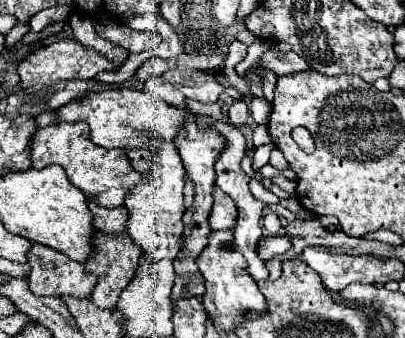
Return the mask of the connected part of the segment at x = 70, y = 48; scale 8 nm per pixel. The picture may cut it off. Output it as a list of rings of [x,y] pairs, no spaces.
[[[58,39],[54,45],[50,47],[42,47],[30,55],[26,55],[20,63],[18,63],[18,77],[20,77],[20,87],[32,87],[36,83],[42,85],[50,85],[56,83],[60,79],[92,79],[98,71],[116,71],[118,67],[114,67],[104,55],[98,55],[94,49],[80,45],[78,41],[68,41],[68,39]]]

